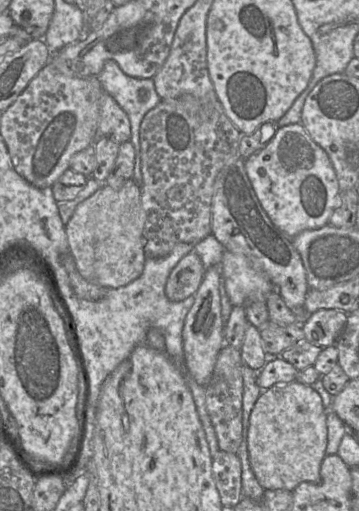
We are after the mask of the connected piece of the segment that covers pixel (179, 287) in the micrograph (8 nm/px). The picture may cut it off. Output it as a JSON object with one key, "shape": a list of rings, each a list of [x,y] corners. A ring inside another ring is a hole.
{"shape":[[[193,251],[184,256],[172,269],[165,287],[169,300],[179,302],[195,295],[204,278],[206,268]]]}

